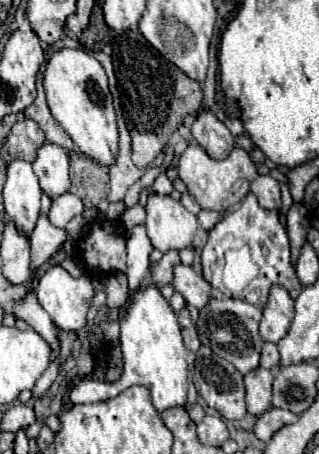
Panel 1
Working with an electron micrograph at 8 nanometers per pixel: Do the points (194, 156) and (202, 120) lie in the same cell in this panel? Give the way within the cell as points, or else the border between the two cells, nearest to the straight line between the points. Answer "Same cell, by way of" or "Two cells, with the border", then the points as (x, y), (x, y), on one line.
Two cells, with the border (194, 143), (199, 144), (203, 148), (203, 151), (206, 151), (207, 155), (211, 157), (211, 159), (216, 160), (226, 159), (236, 146)

